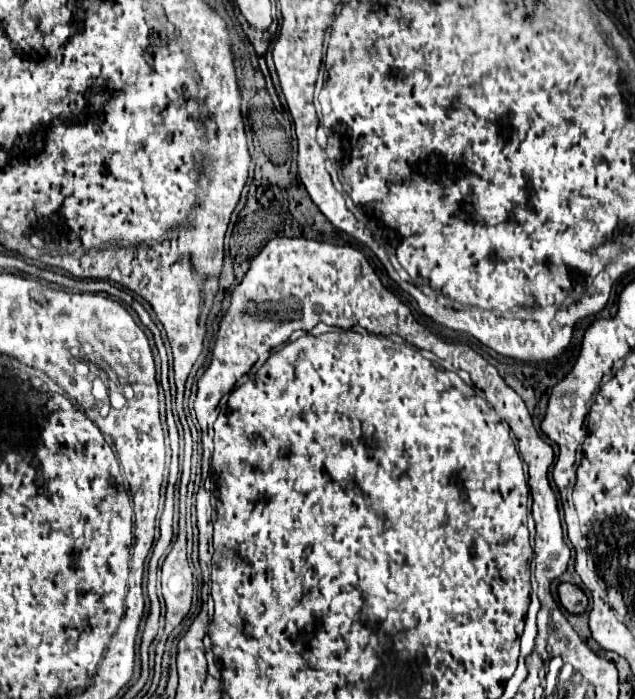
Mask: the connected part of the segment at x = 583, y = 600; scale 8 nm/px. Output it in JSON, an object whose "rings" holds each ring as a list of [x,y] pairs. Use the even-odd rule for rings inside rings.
{"rings":[[[562,582],[558,586],[558,598],[560,598],[560,604],[572,614],[584,612],[586,604],[588,604],[586,594],[576,584],[570,584],[570,582]]]}

